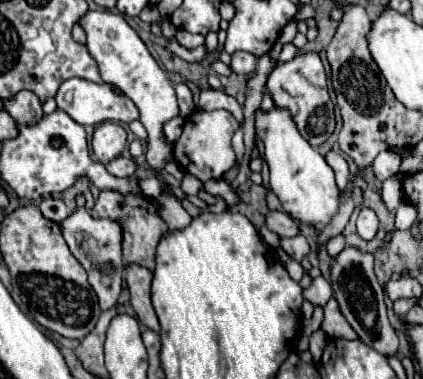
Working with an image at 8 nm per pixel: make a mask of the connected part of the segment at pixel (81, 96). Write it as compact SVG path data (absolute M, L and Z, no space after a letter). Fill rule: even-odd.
M76 77L68 79L60 85L58 95L56 95L56 103L62 111L66 111L80 125L98 125L102 121L134 121L134 119L138 119L136 105L124 93L116 93L114 87L108 83L98 85L98 83L90 83L86 79L76 79ZM66 93L72 93L70 105L64 99Z

